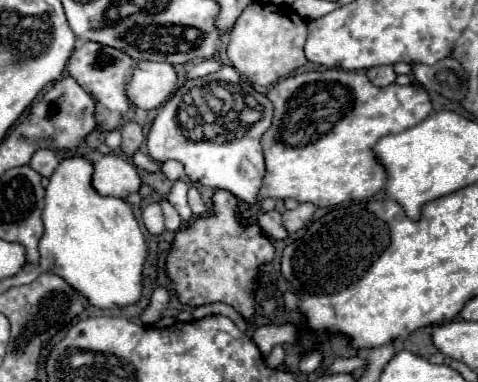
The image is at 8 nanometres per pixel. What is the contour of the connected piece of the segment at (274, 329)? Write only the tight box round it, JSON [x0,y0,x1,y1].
[252,324,296,358]

